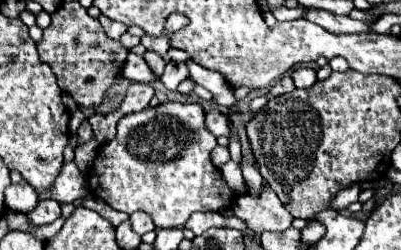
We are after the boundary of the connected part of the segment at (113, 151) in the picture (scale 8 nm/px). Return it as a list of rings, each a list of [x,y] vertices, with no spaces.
[[[161,103],[157,107],[147,107],[139,113],[125,115],[117,125],[117,137],[99,147],[93,161],[87,183],[91,191],[101,197],[107,205],[127,215],[135,211],[145,211],[153,217],[157,229],[183,229],[185,221],[195,211],[221,211],[229,209],[237,193],[229,187],[223,173],[211,163],[211,151],[217,145],[217,137],[205,127],[205,111],[199,103]]]

